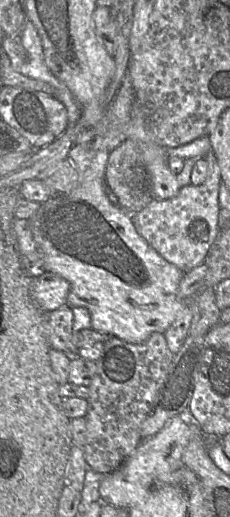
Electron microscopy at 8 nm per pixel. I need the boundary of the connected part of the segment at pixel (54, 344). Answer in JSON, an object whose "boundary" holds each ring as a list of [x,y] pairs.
{"boundary":[[[65,305],[46,313],[46,315],[50,348],[68,354],[71,357],[75,356],[75,351],[71,344],[71,336],[73,333],[72,307]]]}

